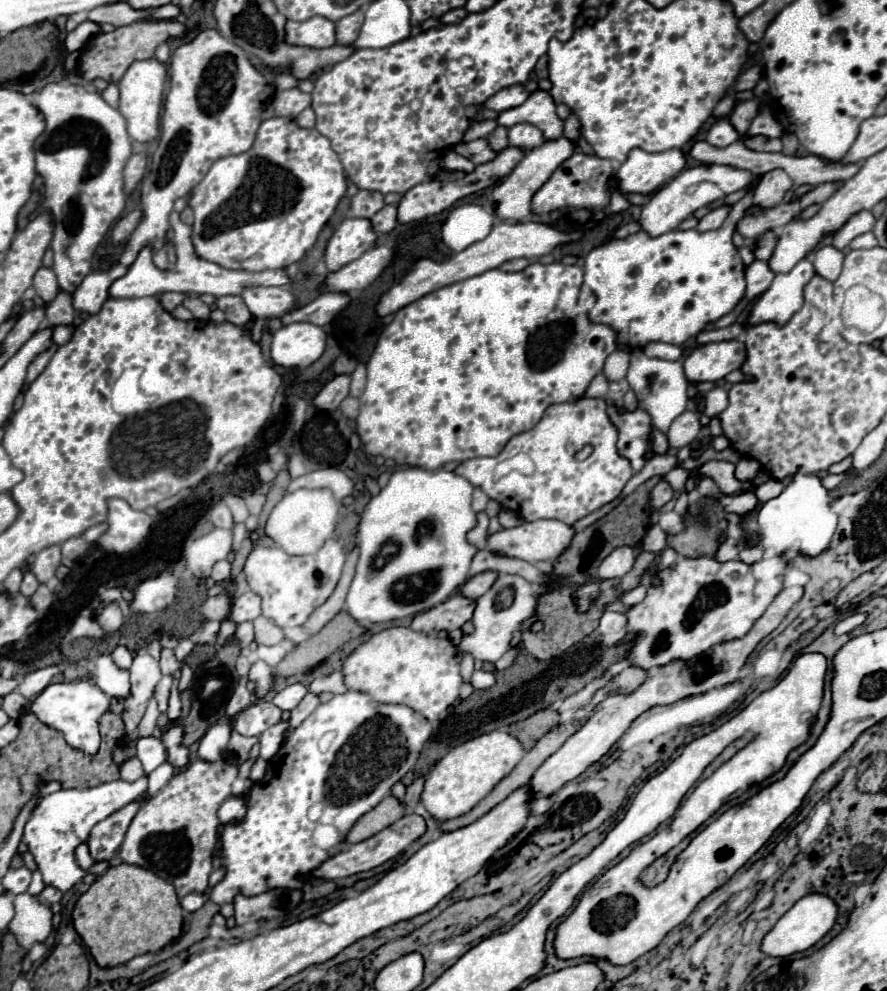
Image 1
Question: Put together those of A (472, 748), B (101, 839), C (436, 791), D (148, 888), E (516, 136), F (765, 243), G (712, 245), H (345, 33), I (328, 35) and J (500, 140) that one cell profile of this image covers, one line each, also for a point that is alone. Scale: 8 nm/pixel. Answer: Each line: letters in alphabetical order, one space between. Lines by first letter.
A C
B
D
E
F
G
H
I
J

